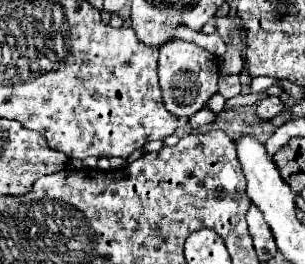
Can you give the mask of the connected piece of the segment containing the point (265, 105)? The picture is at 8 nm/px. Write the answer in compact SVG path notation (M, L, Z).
M268 95L268 97L264 97L264 99L258 103L256 115L258 115L260 119L268 121L268 119L274 119L282 109L284 109L284 105L282 105L280 97L276 97L276 95Z

